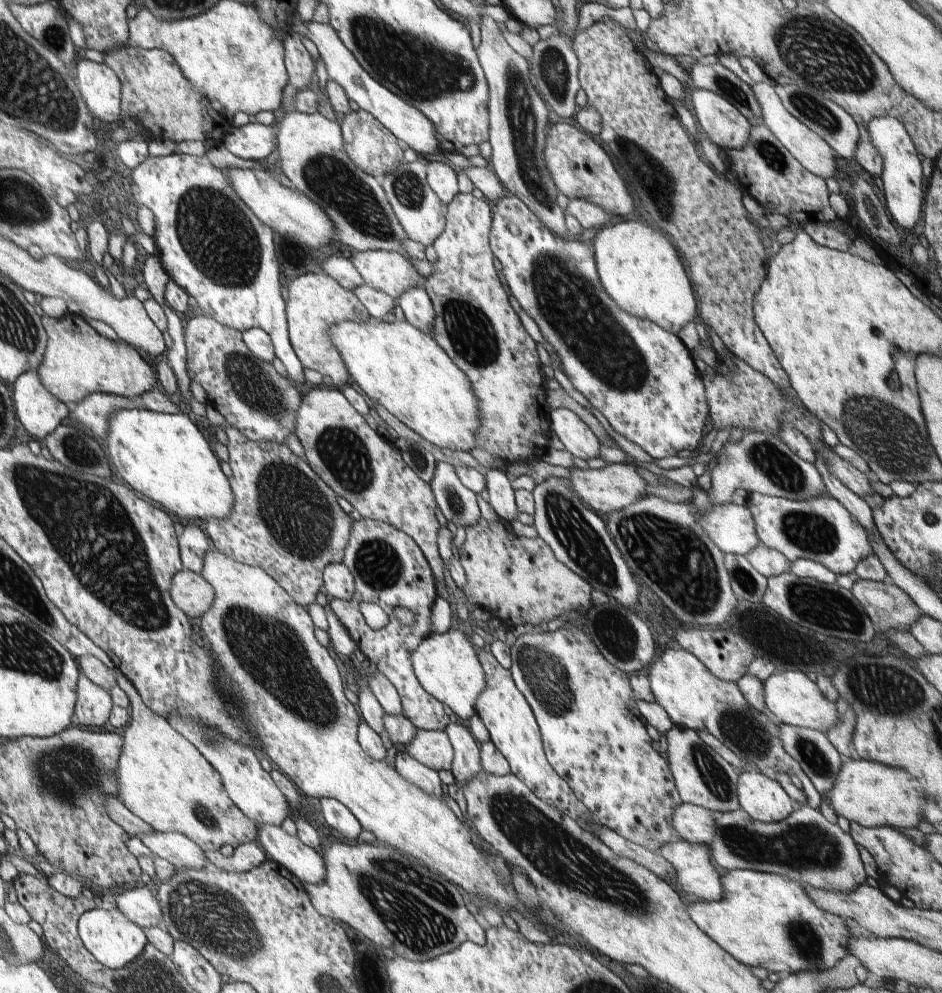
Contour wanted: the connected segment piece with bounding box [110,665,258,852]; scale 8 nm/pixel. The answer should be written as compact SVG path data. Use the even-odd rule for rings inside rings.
M113 665L110 668L116 676L116 683L124 690L130 700L132 716L129 716L128 728L124 730L123 753L120 754L119 770L116 770L116 780L119 783L118 799L133 814L142 818L152 829L159 832L176 832L190 838L198 844L202 851L220 851L225 845L243 845L244 842L257 842L258 828L254 821L248 820L243 812L232 802L231 796L224 790L223 779L204 758L199 748L194 743L188 742L180 735L166 719L156 714L146 703L132 683Z

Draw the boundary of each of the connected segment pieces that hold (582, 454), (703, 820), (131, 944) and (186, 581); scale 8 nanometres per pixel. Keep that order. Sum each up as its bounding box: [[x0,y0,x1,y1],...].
[[552,410,600,461],[672,803,716,845],[78,908,150,970],[171,569,215,620]]

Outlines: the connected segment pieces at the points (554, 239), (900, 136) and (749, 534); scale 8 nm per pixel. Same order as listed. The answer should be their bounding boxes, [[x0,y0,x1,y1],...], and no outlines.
[[491,194,708,462],[866,116,925,228],[702,504,761,555]]

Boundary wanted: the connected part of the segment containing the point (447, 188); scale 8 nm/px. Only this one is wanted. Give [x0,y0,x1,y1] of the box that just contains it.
[426,158,459,205]

